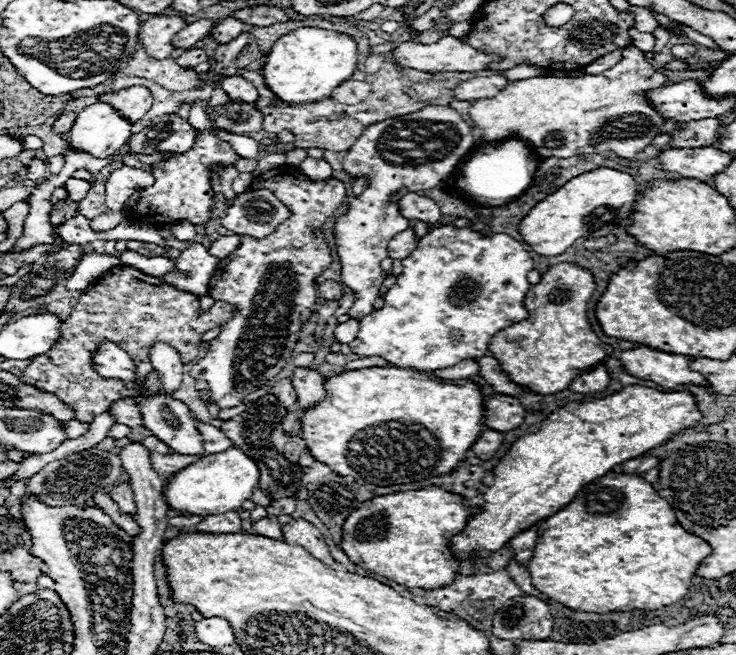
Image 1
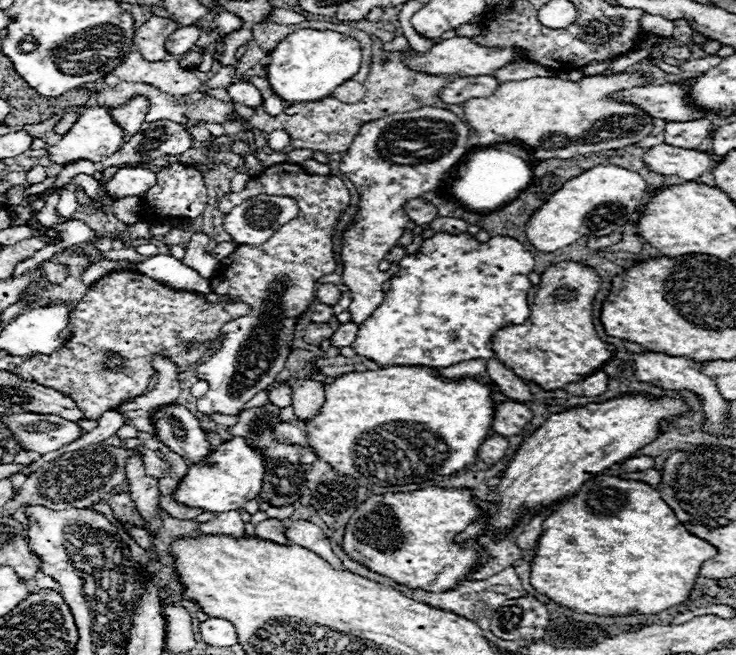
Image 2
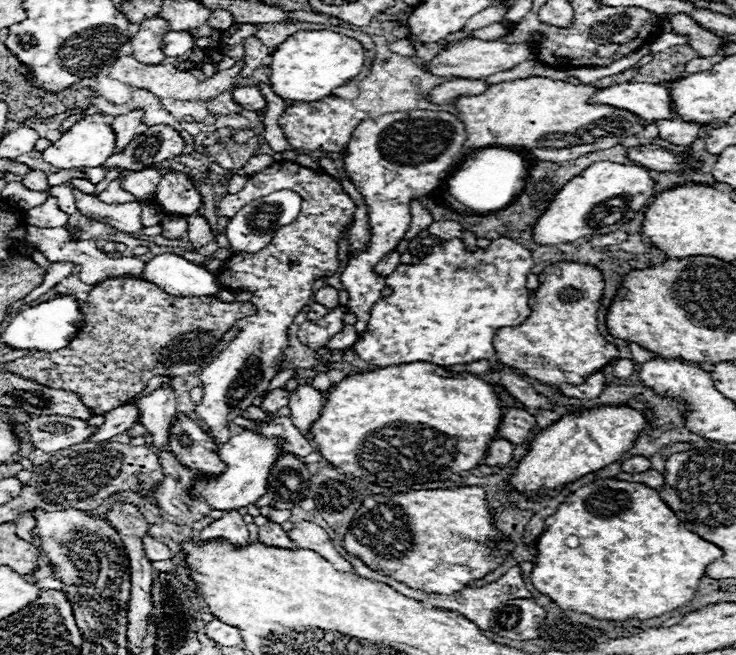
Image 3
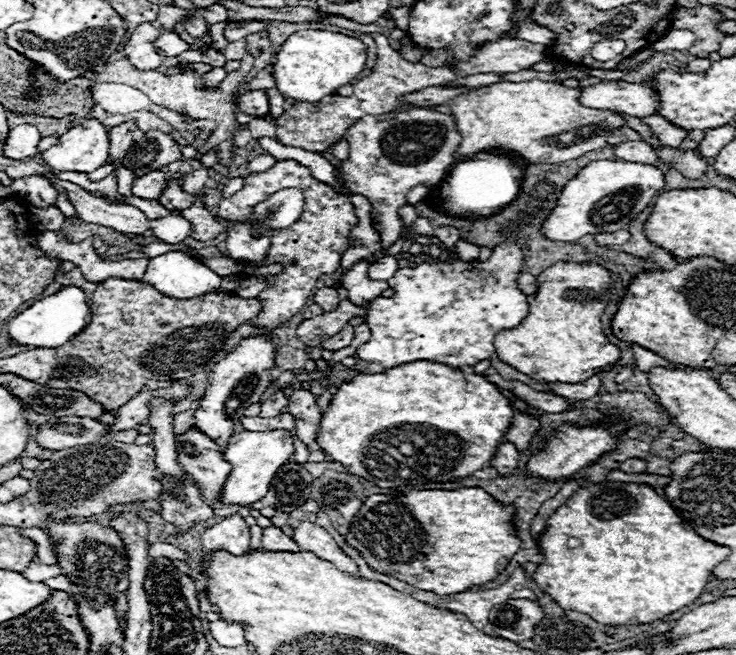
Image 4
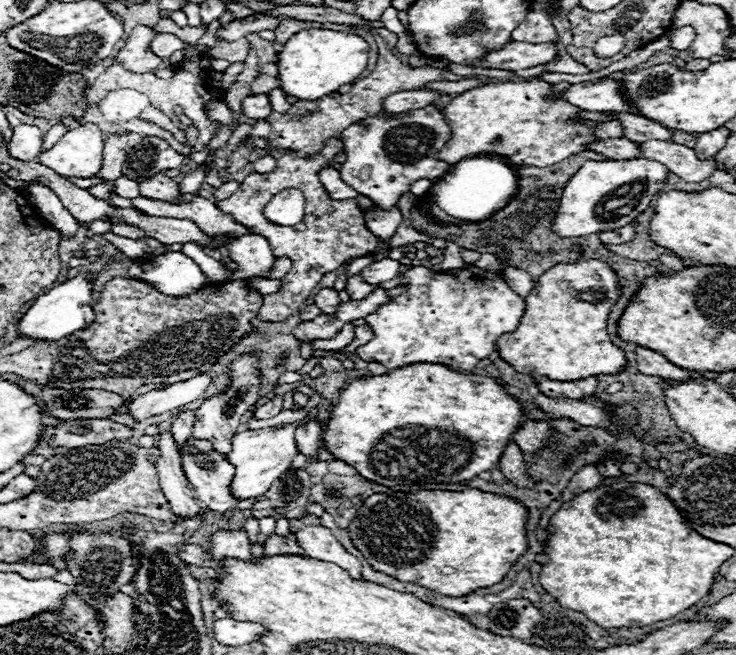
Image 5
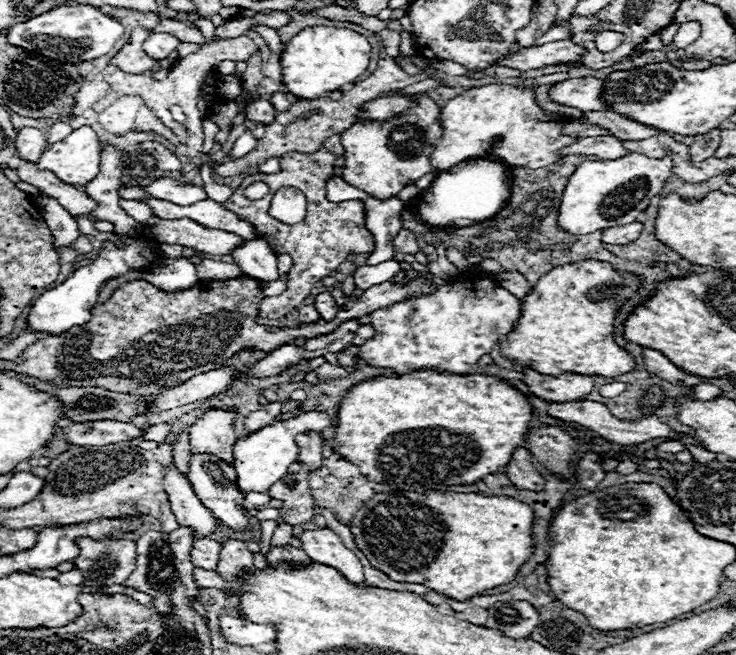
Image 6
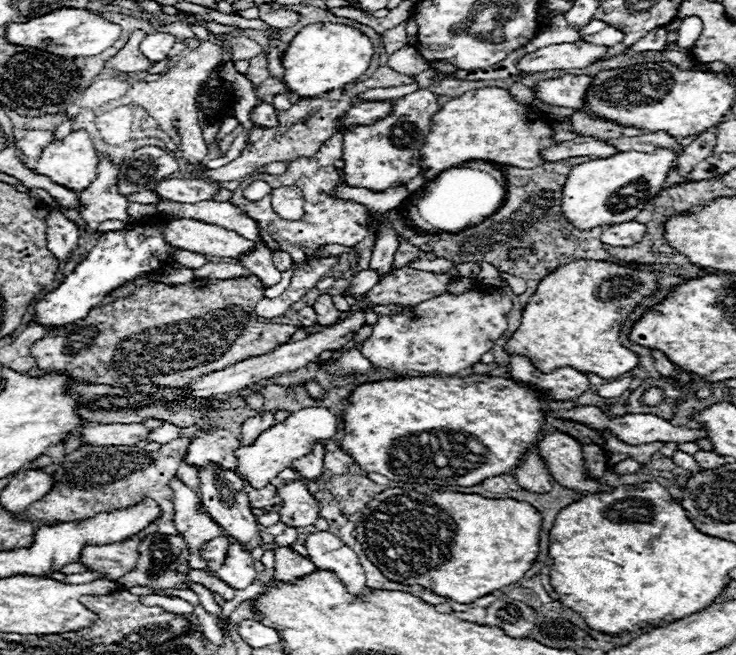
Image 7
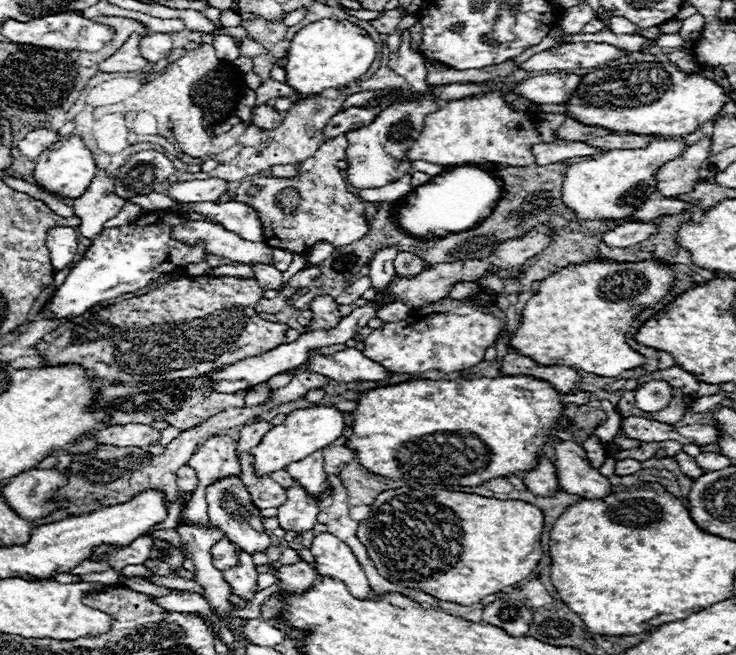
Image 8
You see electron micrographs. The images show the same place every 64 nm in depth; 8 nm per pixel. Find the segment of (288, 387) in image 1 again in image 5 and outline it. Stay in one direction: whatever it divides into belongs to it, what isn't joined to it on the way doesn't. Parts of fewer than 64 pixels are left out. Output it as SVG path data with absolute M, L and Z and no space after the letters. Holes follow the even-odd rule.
M274 396L272 400L268 400L264 406L260 406L254 414L254 418L274 418L276 414L282 412L282 398Z

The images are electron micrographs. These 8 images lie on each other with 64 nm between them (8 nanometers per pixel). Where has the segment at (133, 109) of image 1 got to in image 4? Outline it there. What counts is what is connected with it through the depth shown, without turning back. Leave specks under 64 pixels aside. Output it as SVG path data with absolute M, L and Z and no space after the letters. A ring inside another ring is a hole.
M122 122L122 124L114 126L114 128L110 128L108 134L112 134L112 150L110 150L108 164L114 164L112 160L122 160L124 158L124 154L132 146L132 134L134 132L136 132L134 122Z

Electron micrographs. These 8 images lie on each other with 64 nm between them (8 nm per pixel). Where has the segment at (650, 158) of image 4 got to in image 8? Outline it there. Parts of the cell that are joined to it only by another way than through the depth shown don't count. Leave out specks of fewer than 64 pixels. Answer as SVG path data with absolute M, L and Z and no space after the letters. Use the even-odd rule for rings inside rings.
M566 140L550 142L550 144L544 142L540 146L534 146L534 156L536 156L538 166L562 162L562 160L568 160L574 156L596 156L602 152L606 152L606 150L590 146L586 142L566 142Z

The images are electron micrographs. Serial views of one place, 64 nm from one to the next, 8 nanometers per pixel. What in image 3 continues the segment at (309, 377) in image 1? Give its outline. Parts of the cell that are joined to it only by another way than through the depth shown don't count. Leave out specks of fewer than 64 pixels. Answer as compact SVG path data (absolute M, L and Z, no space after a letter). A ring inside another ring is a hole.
M300 384L296 390L290 392L290 412L292 412L292 422L298 430L302 430L304 436L310 436L310 426L312 422L320 416L322 412L322 402L324 392L316 390L310 384Z

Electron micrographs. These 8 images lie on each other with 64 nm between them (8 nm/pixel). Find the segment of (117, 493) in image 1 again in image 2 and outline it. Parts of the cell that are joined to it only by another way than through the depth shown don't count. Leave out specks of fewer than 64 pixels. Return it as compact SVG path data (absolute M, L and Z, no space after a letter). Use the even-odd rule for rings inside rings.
M118 492L118 494L124 494L124 496L122 496L122 498L116 498L116 500L118 500L116 504L110 504L110 508L112 508L112 512L114 512L114 518L118 518L118 520L122 520L122 522L136 524L136 526L142 526L144 520L142 520L142 516L138 514L136 504L132 502L130 494L128 494L128 492Z

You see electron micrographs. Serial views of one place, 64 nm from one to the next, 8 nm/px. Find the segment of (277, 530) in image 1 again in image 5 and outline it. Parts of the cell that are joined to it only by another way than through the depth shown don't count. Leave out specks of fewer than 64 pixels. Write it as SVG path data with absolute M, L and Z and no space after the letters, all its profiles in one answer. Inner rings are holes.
M270 534L266 544L264 544L264 554L266 556L274 556L274 554L304 554L304 550L290 538Z

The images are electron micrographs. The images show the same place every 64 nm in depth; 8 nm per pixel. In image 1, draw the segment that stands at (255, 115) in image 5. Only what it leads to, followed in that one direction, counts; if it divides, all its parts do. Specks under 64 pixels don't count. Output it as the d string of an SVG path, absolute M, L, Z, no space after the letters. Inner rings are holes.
M224 76L220 80L220 84L232 100L242 100L242 102L256 102L258 100L256 88L242 76Z

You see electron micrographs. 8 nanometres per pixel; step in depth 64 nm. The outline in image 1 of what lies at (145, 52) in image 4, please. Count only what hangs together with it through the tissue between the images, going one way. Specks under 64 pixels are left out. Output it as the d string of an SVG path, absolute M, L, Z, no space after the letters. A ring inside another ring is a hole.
M156 16L146 20L140 26L140 44L146 48L146 52L152 58L170 58L176 48L172 44L172 38L184 28L188 22L178 16Z

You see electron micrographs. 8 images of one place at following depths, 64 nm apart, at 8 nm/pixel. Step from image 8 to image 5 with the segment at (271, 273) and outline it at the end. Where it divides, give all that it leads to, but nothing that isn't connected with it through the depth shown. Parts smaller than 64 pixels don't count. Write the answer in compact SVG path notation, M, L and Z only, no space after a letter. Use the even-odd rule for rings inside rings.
M256 232L244 236L232 236L232 240L228 242L228 254L240 266L240 270L234 272L226 282L246 280L252 276L264 278L276 260L268 240Z

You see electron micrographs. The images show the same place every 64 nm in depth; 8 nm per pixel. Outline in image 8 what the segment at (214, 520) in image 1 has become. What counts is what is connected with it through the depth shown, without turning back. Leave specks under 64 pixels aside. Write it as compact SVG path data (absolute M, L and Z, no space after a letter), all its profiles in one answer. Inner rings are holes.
M236 550L236 554L238 554L238 566L222 570L222 576L230 584L230 588L236 596L242 596L242 598L250 600L254 596L254 586L256 586L258 572L256 572L256 566L252 564L250 554L244 554L240 550Z

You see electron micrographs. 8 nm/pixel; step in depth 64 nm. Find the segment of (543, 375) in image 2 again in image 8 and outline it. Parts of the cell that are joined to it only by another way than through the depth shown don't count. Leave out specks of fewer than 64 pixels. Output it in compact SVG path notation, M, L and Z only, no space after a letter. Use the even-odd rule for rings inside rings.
M598 260L566 266L540 282L508 346L520 354L528 354L540 366L572 366L596 376L616 378L644 364L644 356L626 344L624 334L644 308L666 296L672 280L674 276L668 264L658 260Z

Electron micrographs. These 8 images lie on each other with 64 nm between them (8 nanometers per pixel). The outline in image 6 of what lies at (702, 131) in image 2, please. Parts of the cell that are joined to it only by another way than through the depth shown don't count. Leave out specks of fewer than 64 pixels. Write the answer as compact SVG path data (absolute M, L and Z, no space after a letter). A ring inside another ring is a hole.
M588 112L582 118L582 122L600 124L600 126L608 128L614 138L620 138L620 140L644 140L644 138L658 136L662 132L658 128L640 124L640 122L632 120L632 118L616 114L616 112Z

